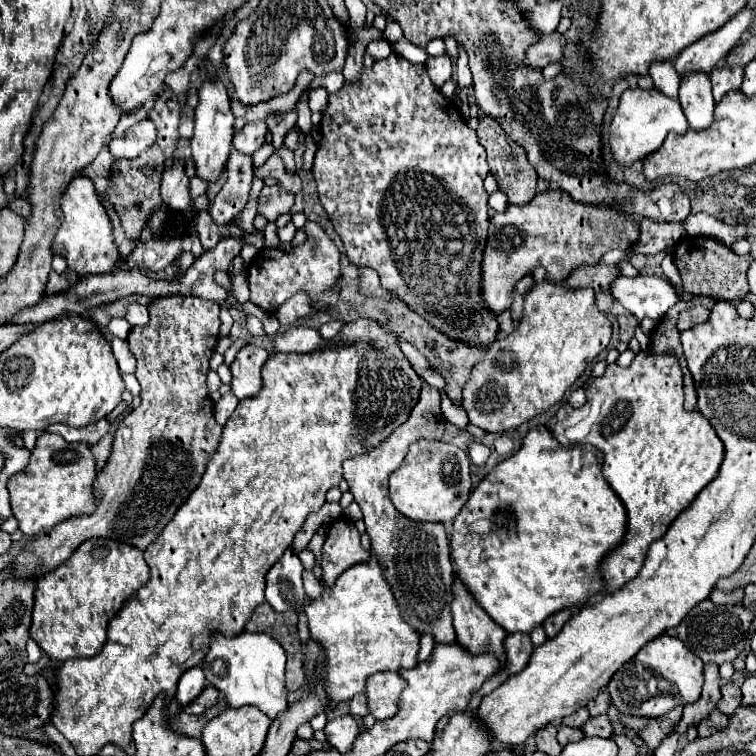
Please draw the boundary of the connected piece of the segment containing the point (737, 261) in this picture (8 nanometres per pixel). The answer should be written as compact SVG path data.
M685 237L675 249L675 265L687 283L687 293L709 295L723 301L737 301L749 293L747 285L747 269L751 255L735 255L727 245L707 239L707 237Z

